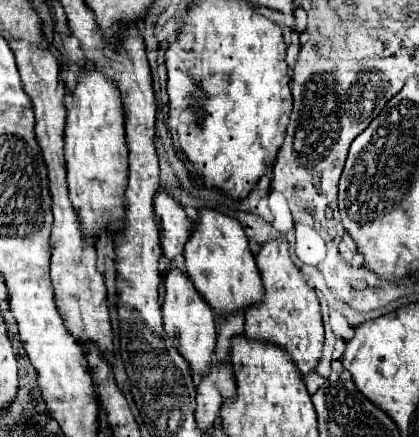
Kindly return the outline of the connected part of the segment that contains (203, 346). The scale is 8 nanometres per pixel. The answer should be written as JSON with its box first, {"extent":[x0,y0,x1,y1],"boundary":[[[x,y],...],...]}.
{"extent":[163,269,217,375],"boundary":[[[171,269],[163,275],[163,325],[167,327],[167,333],[177,341],[175,345],[179,347],[179,353],[187,357],[187,363],[193,371],[193,375],[203,375],[203,367],[211,363],[211,355],[215,349],[215,339],[217,339],[217,325],[213,319],[213,309],[209,303],[203,299],[203,295],[195,289],[193,281],[189,275],[181,269]]]}

